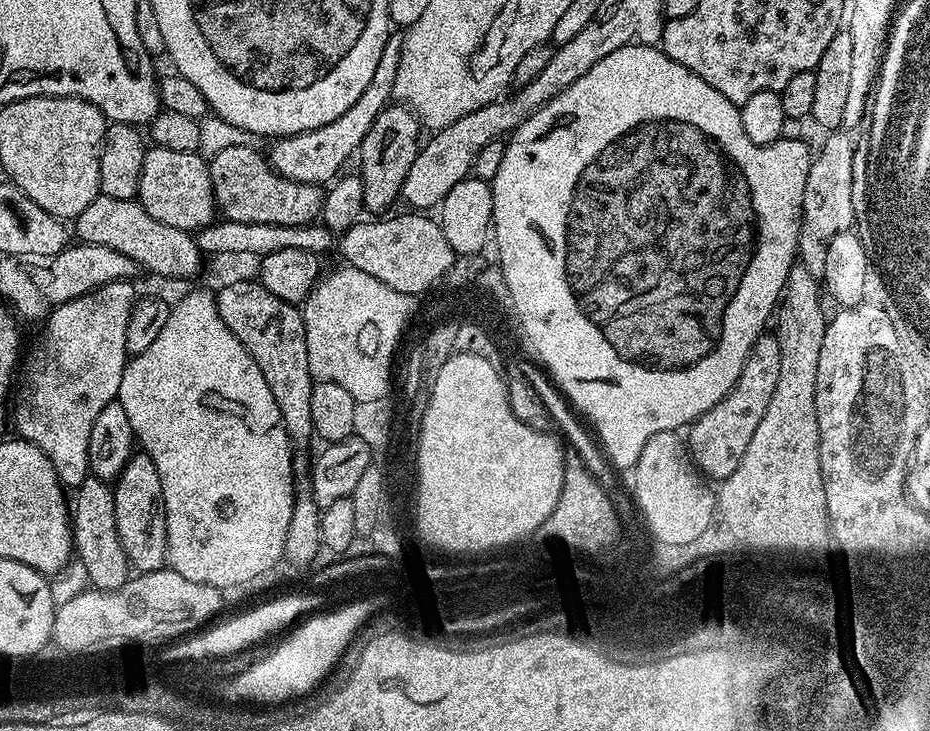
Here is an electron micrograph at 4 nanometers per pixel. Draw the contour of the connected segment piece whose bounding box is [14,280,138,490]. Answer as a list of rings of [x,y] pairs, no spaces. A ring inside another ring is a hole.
[[[127,280],[110,282],[85,296],[60,304],[43,325],[45,328],[40,336],[40,345],[29,356],[27,353],[23,357],[18,372],[18,383],[14,388],[14,420],[16,416],[19,439],[29,440],[46,454],[46,458],[50,458],[60,476],[60,483],[68,490],[76,489],[90,475],[90,430],[98,414],[102,414],[102,410],[106,410],[106,406],[110,406],[120,394],[124,365],[130,359],[126,350],[126,326],[138,299],[134,285]]]

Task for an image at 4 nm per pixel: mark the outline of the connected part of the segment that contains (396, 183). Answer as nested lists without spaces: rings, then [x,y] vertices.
[[[389,103],[374,118],[366,138],[360,143],[358,174],[362,178],[364,190],[364,207],[369,213],[384,214],[395,200],[401,199],[400,191],[404,185],[406,174],[410,174],[410,166],[414,166],[414,158],[422,147],[422,125],[411,108],[399,103]]]

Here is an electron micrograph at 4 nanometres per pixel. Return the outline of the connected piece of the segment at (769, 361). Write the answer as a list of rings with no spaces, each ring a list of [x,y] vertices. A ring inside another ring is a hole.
[[[761,334],[754,342],[742,366],[742,374],[731,390],[713,408],[706,410],[706,414],[693,420],[687,429],[686,447],[693,464],[706,470],[714,479],[724,479],[738,470],[738,462],[742,462],[742,454],[746,454],[746,446],[750,446],[750,438],[754,438],[754,430],[758,430],[758,422],[762,422],[762,414],[766,414],[766,406],[770,406],[774,390],[778,390],[782,350],[779,339],[775,335],[768,335]]]

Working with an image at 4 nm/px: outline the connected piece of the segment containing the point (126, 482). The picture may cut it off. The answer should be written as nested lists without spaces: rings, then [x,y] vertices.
[[[143,452],[133,453],[116,478],[113,492],[118,538],[122,542],[129,565],[139,573],[153,572],[165,567],[168,555],[165,500],[162,498],[161,478],[153,460]]]

